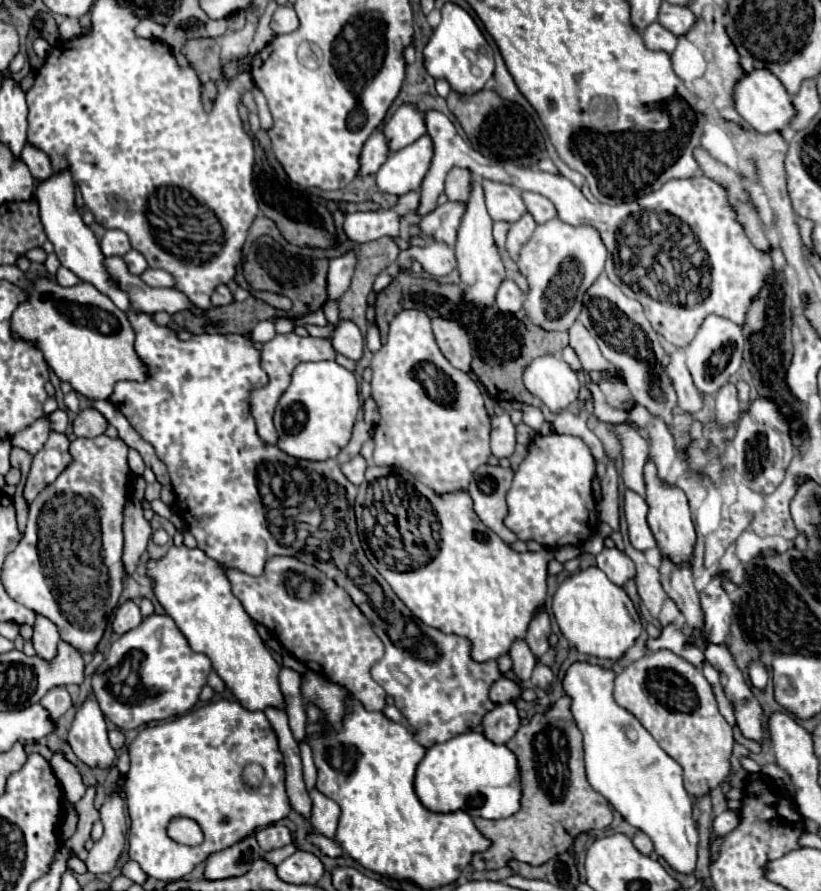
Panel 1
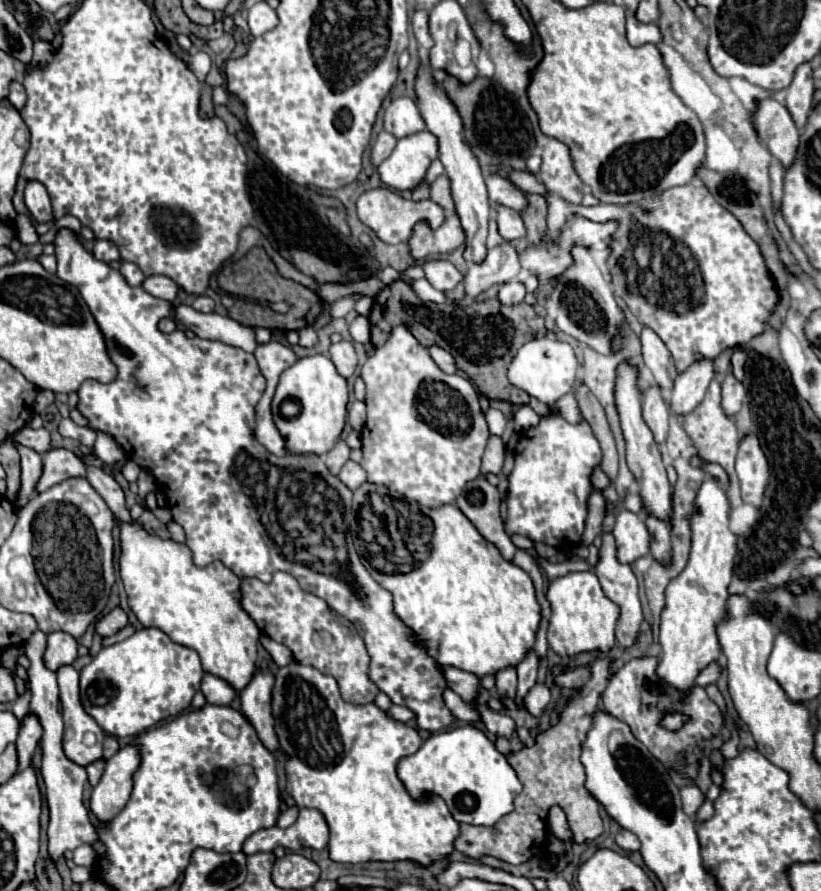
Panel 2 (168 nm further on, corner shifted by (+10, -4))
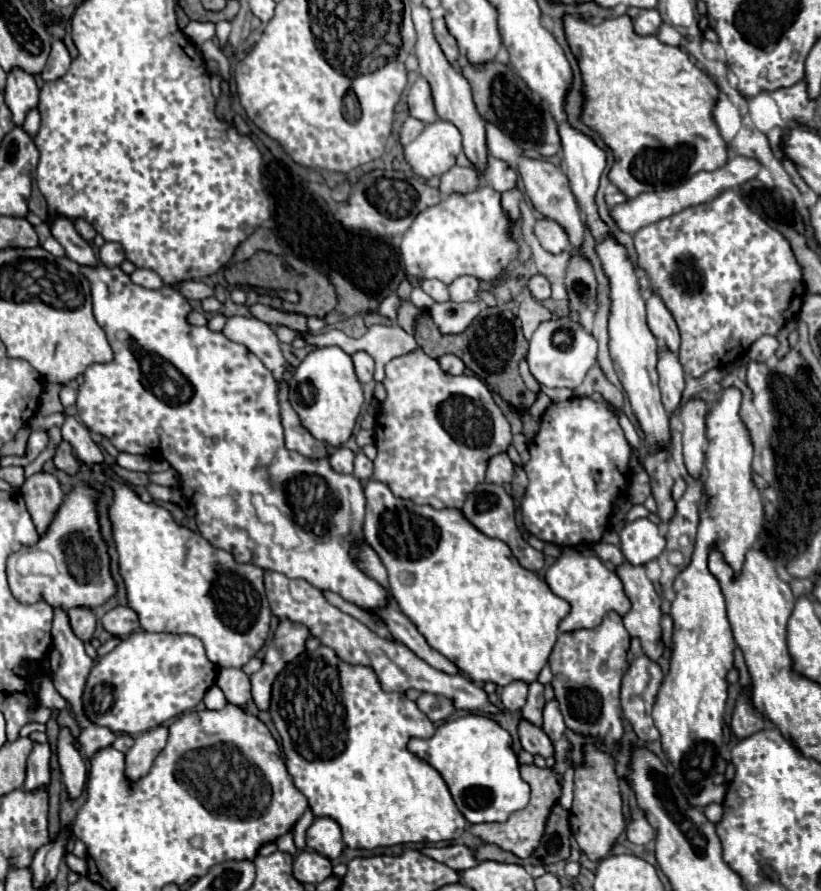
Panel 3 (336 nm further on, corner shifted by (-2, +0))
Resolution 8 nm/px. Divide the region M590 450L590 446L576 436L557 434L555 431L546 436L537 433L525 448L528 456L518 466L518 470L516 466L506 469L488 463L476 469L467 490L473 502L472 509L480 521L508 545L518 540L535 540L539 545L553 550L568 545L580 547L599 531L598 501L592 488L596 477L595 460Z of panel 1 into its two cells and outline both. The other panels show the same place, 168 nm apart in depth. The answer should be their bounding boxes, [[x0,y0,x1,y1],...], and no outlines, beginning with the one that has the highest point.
[[504,433,599,549],[467,464,519,545]]

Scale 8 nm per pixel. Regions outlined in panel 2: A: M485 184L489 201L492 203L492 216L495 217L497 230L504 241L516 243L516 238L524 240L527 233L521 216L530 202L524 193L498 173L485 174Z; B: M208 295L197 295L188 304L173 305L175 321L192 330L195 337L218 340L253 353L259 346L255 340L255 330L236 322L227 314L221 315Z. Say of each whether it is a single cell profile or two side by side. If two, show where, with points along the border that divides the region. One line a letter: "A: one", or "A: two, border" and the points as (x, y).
A: two, border (492, 204), (497, 202), (507, 205), (519, 213)
B: two, border (189, 304), (195, 309), (204, 312), (216, 310)

